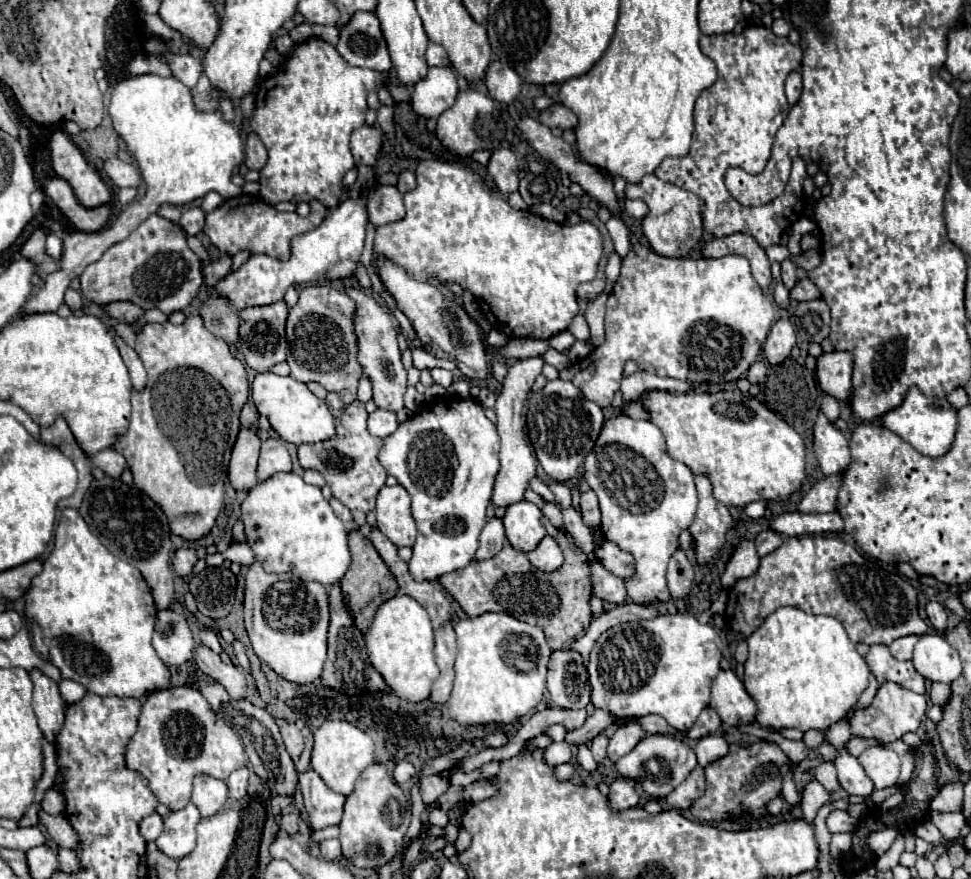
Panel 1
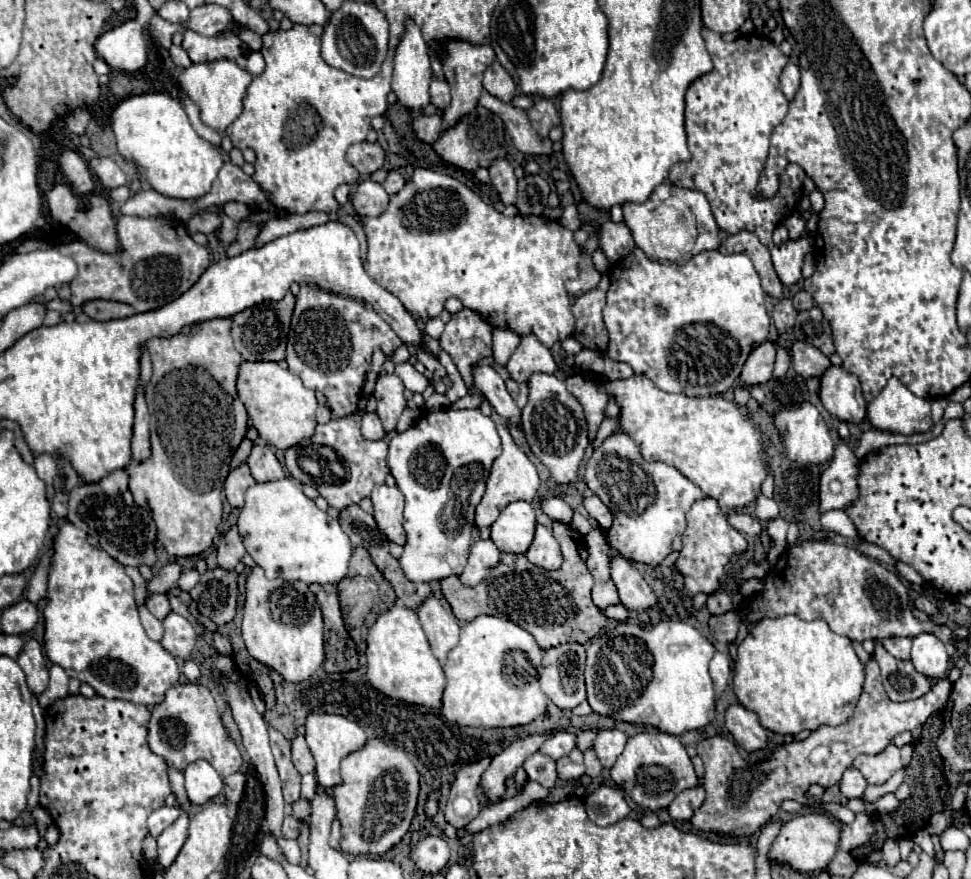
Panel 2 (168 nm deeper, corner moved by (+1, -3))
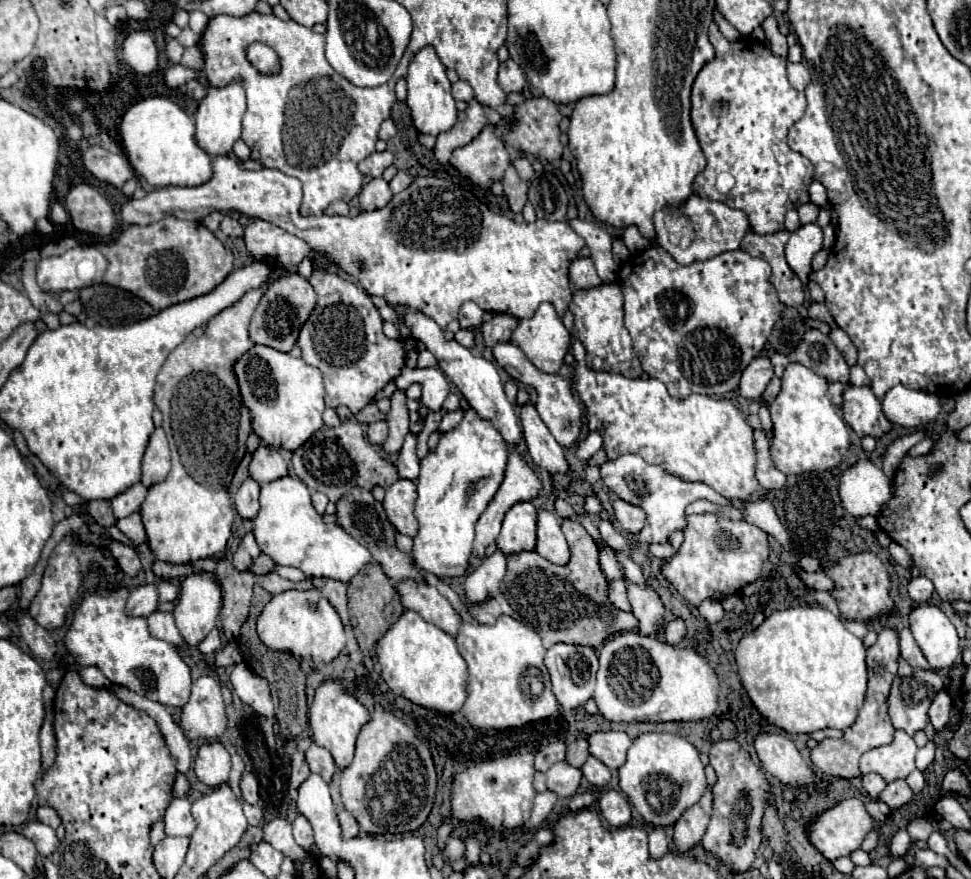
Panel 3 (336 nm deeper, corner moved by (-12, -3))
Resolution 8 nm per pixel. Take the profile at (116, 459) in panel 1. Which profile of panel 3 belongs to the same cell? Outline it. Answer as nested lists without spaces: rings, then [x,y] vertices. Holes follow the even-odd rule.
[[[134,484],[132,488],[128,488],[126,492],[118,494],[114,500],[112,500],[112,508],[114,508],[114,516],[118,518],[126,518],[134,512],[140,510],[144,498],[146,498],[146,492],[148,488],[144,484]]]

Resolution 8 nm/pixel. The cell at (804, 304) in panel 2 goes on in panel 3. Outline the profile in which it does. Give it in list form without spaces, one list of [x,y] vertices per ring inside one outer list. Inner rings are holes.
[[[814,302],[814,304],[810,306],[808,316],[810,316],[812,320],[822,320],[822,322],[828,322],[828,324],[834,322],[832,316],[830,316],[830,312],[828,312],[828,308],[826,308],[826,304],[818,304],[818,302]]]

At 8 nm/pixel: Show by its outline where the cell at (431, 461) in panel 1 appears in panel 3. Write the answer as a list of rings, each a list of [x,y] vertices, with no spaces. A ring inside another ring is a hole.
[[[468,408],[458,428],[440,436],[438,448],[420,462],[416,518],[420,530],[412,556],[418,566],[438,578],[464,576],[474,542],[474,524],[498,492],[508,460],[508,446],[500,432]]]

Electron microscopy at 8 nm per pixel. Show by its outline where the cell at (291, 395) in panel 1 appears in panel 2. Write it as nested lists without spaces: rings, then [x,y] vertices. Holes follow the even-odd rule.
[[[243,362],[237,378],[239,398],[245,404],[259,436],[277,448],[291,448],[313,436],[317,420],[317,398],[307,390],[297,376],[283,370],[277,362]]]

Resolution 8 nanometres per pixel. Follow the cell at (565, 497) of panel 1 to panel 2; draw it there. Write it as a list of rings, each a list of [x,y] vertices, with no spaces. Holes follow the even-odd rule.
[[[573,512],[573,522],[571,522],[571,526],[579,532],[579,534],[587,534],[589,530],[591,530],[591,524],[589,524],[589,520],[585,518],[585,516],[581,516],[579,512]]]

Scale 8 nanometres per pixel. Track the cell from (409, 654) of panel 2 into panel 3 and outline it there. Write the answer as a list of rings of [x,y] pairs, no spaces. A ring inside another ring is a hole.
[[[408,610],[382,636],[376,646],[376,654],[382,666],[382,678],[394,694],[404,696],[422,708],[438,710],[444,714],[460,712],[466,700],[468,668],[456,648],[456,640],[450,634]]]

